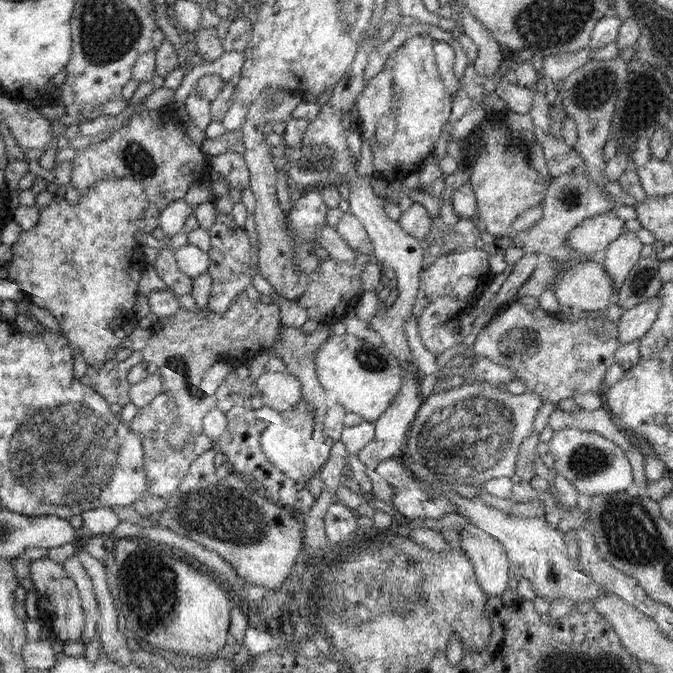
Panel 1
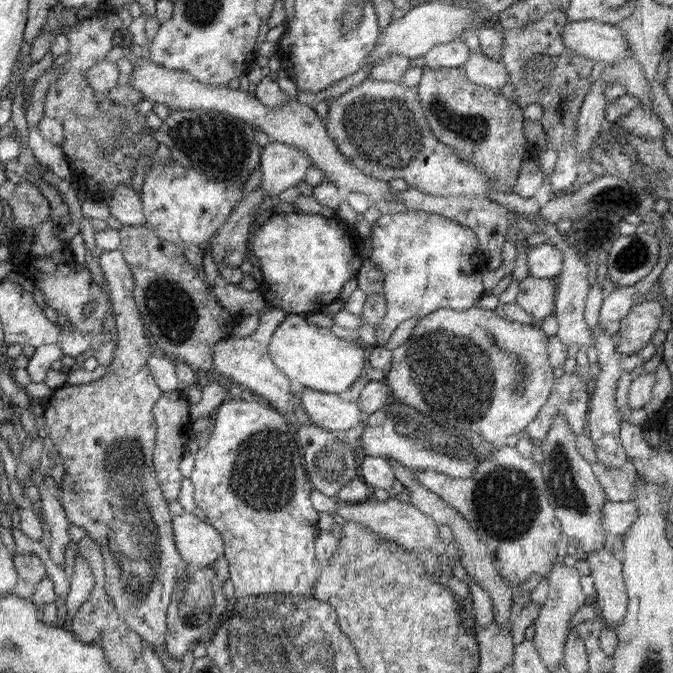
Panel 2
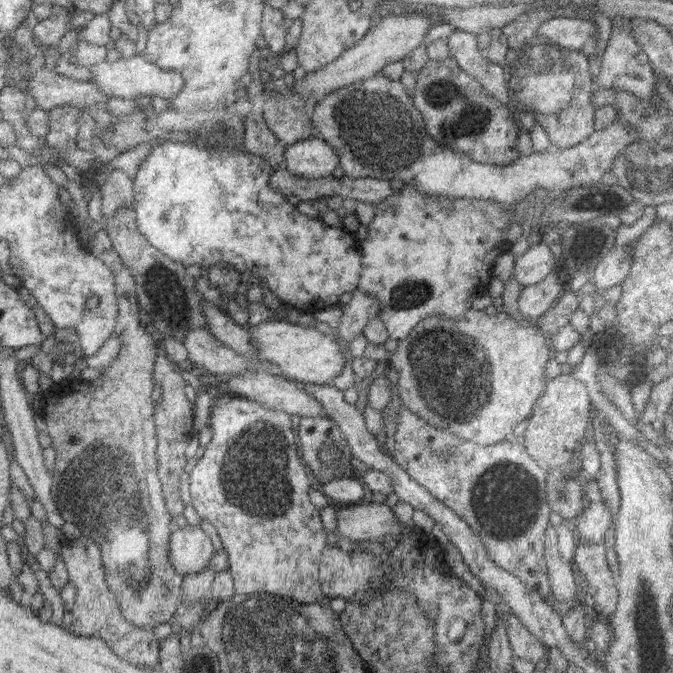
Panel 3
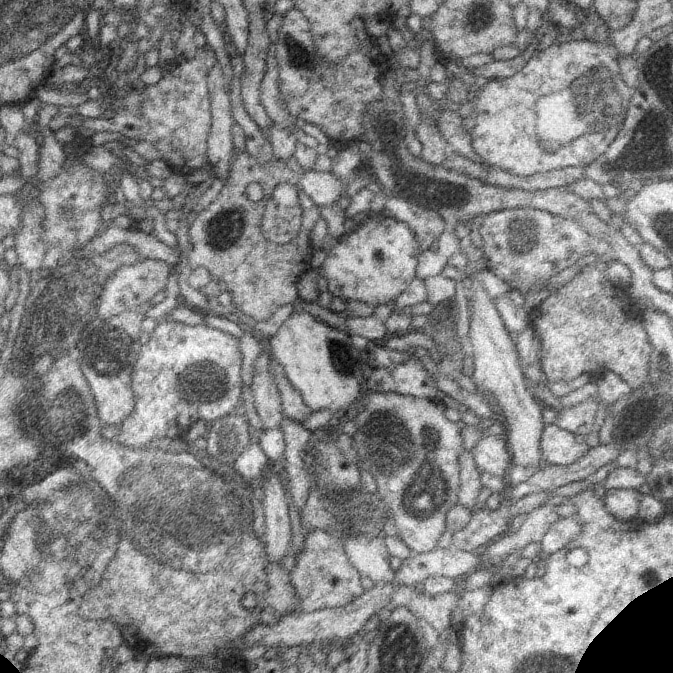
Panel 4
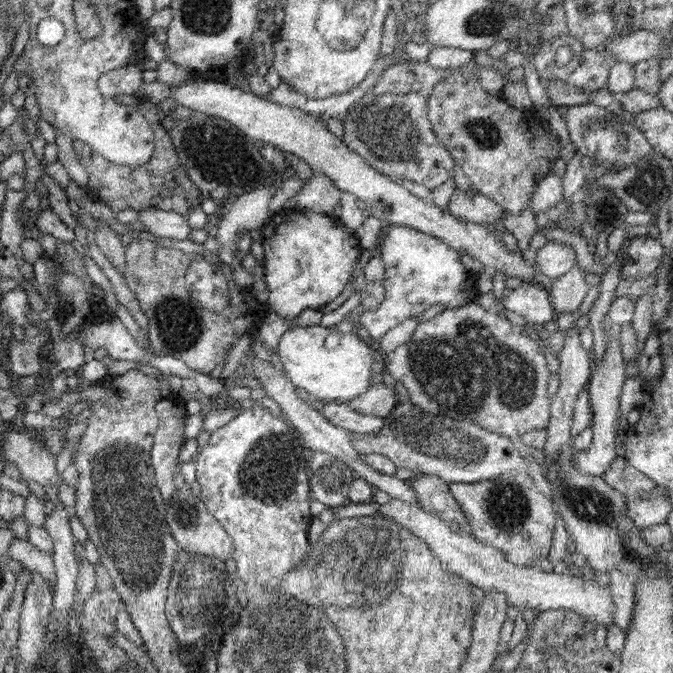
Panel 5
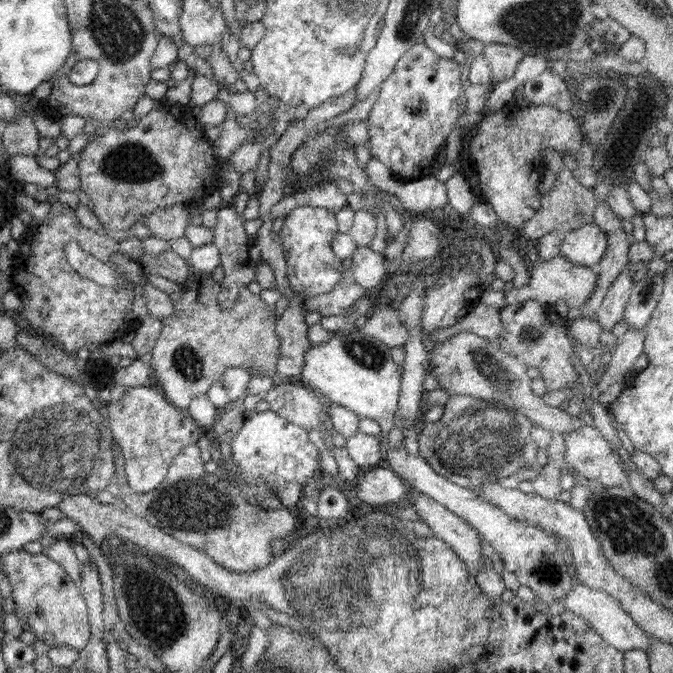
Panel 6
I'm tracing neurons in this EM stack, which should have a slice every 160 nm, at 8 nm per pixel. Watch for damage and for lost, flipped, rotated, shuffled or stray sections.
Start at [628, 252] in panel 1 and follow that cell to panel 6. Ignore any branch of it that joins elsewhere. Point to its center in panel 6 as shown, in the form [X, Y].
[618, 296]

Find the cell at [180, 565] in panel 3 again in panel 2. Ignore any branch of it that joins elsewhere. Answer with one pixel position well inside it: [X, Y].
[200, 544]

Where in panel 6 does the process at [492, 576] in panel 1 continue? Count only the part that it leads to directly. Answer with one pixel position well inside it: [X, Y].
[466, 540]

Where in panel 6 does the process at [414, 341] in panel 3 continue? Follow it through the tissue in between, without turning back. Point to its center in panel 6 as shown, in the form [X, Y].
[467, 364]

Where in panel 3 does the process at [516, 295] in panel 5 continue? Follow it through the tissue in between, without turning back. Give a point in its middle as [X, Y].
[535, 301]

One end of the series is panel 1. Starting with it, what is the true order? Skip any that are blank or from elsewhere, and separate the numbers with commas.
1, 6, 4, 5, 2, 3

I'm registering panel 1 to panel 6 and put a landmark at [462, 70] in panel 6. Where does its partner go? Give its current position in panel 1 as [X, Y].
[452, 65]

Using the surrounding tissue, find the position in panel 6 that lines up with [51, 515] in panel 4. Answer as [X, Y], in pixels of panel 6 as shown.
[264, 665]

